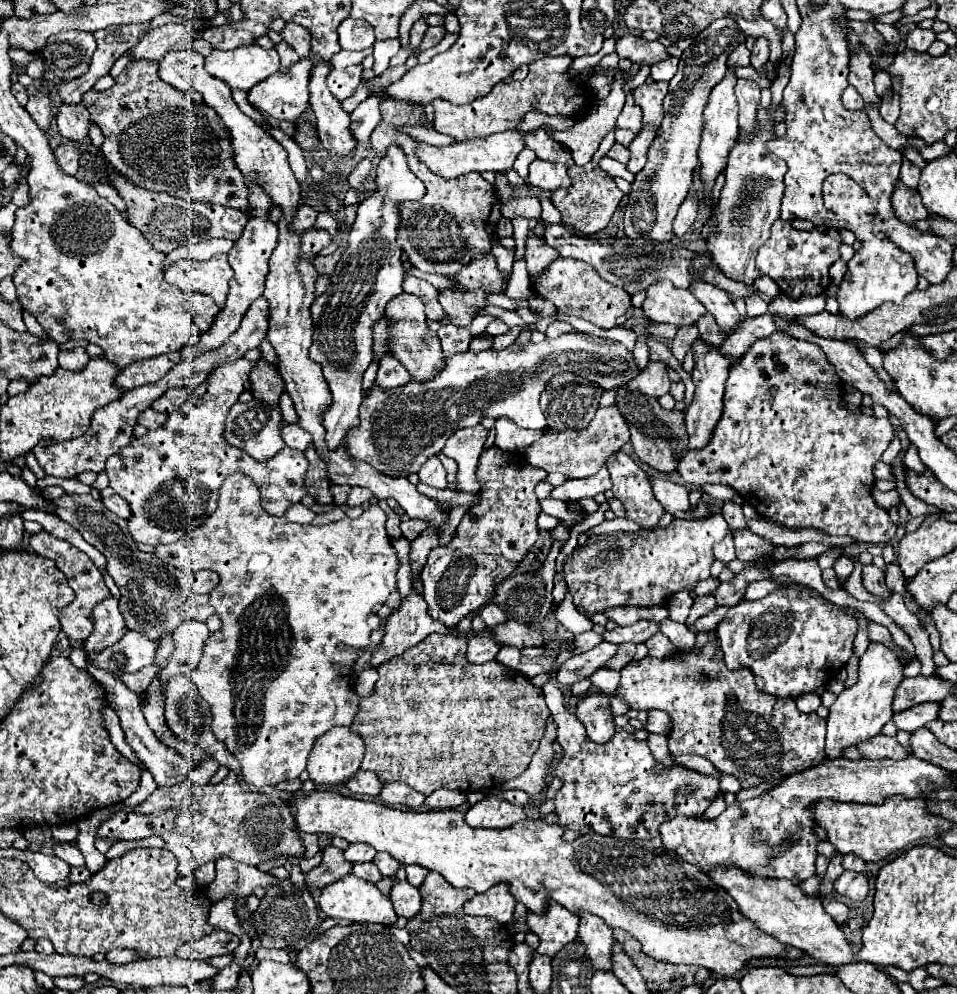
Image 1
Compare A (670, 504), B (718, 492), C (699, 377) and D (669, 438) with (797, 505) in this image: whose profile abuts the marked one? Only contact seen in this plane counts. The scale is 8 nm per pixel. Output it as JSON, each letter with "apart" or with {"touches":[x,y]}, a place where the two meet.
{"A":{"touches":[685,484]},"B":{"touches":[722,484]},"C":{"touches":[720,415]},"D":{"touches":[679,461]}}

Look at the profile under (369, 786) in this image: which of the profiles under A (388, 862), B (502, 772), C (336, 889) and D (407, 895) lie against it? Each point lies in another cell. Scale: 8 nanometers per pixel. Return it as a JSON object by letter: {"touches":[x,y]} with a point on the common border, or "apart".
{"A":"apart","B":{"touches":[373,773]},"C":"apart","D":"apart"}

